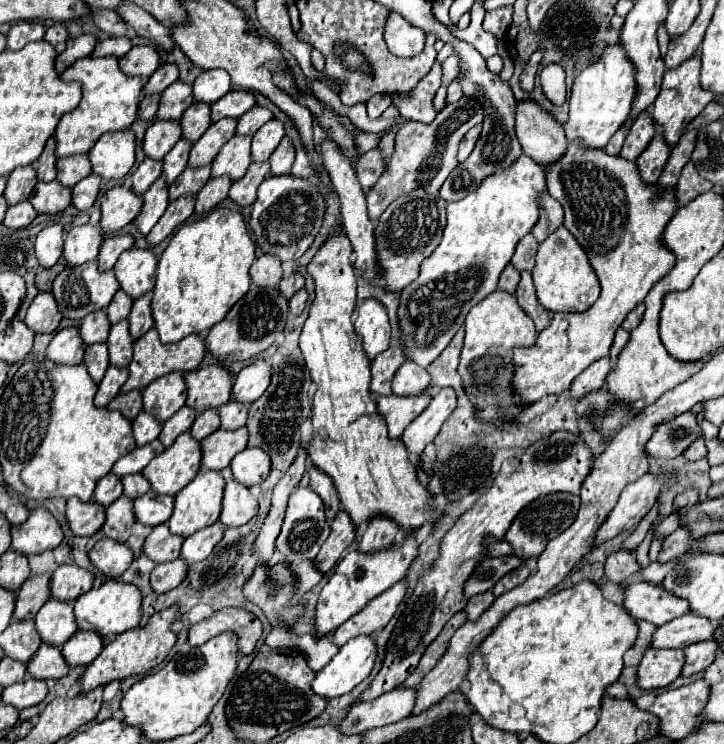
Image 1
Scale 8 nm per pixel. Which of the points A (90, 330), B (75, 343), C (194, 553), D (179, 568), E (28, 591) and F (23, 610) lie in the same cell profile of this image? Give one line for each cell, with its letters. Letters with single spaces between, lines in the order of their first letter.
A
B
C
D
E F

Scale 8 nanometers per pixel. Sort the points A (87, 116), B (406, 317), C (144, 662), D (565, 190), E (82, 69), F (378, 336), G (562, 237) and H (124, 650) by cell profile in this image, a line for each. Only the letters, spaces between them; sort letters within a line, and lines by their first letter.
A E
B
C H
D
F
G

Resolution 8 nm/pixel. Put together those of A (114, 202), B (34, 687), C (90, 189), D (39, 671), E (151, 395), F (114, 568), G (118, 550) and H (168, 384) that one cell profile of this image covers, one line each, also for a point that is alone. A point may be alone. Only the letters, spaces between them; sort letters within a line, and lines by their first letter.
A
B
C
D
E H
F G

